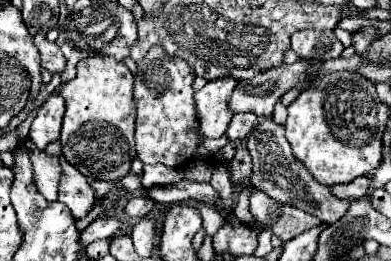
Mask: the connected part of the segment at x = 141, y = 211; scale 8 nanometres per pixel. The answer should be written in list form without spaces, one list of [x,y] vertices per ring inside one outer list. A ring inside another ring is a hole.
[[[132,197],[128,203],[126,203],[126,213],[130,217],[146,217],[154,207],[154,201],[148,199],[148,197]]]

